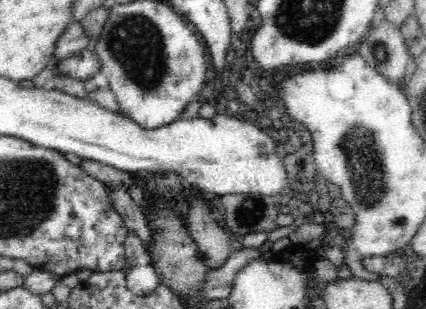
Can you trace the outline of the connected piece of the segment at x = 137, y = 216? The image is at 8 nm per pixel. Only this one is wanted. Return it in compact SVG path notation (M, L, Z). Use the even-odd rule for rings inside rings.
M107 183L106 187L109 187L109 191L112 191L112 204L117 208L118 214L122 216L122 221L126 224L126 227L136 233L143 241L144 248L148 247L152 243L152 230L148 226L146 213L140 205L132 200L128 190L121 187L111 187Z

